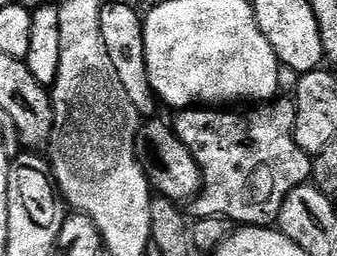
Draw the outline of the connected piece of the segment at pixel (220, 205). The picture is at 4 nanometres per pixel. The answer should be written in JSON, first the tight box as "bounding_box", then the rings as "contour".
{"bounding_box":[172,101,313,227],"contour":[[[270,101],[254,106],[246,115],[224,115],[221,109],[181,109],[176,112],[177,120],[172,120],[173,134],[187,145],[191,157],[201,172],[201,189],[192,200],[194,220],[228,219],[230,224],[247,227],[268,227],[276,224],[277,214],[285,198],[297,187],[306,186],[313,174],[310,155],[301,151],[293,140],[294,104]]]}

